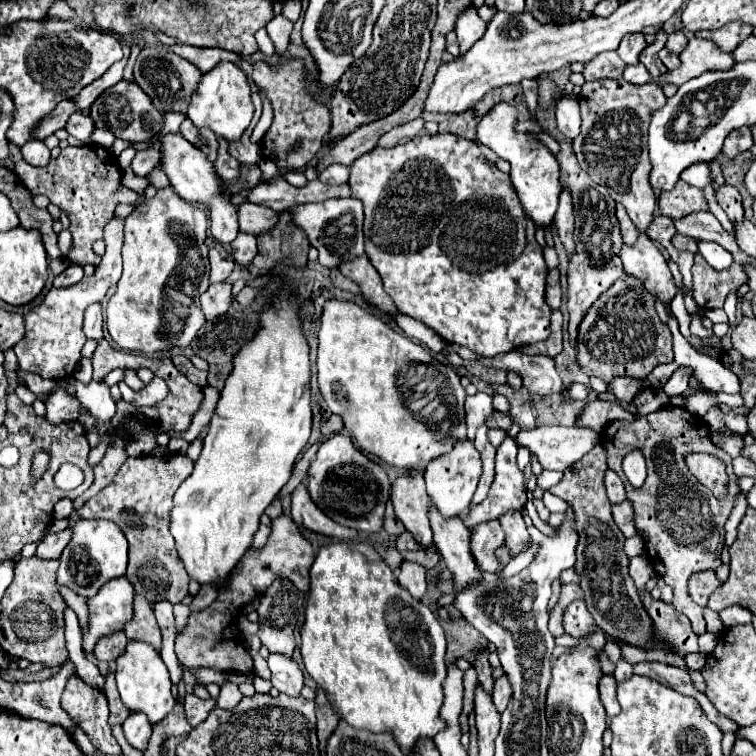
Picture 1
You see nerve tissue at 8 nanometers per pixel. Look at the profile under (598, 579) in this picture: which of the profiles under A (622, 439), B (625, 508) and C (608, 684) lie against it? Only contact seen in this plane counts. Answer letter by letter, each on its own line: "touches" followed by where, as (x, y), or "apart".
A: touches (606, 453)
B: touches (615, 522)
C: apart

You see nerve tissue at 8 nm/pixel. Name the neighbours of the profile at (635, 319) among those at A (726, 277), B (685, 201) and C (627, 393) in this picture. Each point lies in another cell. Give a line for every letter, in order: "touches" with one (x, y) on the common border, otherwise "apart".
A: apart
B: apart
C: touches (626, 374)

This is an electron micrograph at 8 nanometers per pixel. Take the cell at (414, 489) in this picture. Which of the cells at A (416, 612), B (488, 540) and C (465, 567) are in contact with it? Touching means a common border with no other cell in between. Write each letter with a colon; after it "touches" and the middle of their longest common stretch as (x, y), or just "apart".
A: apart
B: apart
C: touches (430, 523)

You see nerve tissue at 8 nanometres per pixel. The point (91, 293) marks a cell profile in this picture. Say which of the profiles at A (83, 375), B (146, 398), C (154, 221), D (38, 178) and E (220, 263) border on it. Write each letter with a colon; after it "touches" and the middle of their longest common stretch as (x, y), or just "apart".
A: touches (78, 365)
B: apart
C: touches (120, 252)
D: touches (104, 225)
E: apart

